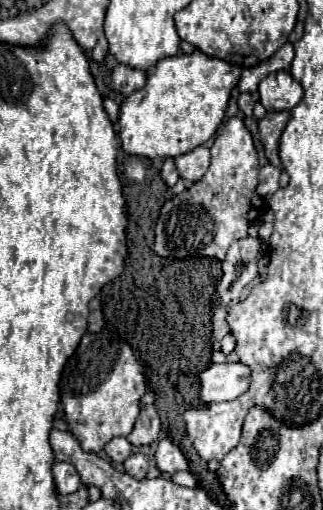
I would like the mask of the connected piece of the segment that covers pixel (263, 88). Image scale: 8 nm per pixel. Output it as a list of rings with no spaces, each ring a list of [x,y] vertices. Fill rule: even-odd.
[[[277,71],[259,83],[259,95],[267,111],[289,111],[303,99],[303,87],[289,71]]]

